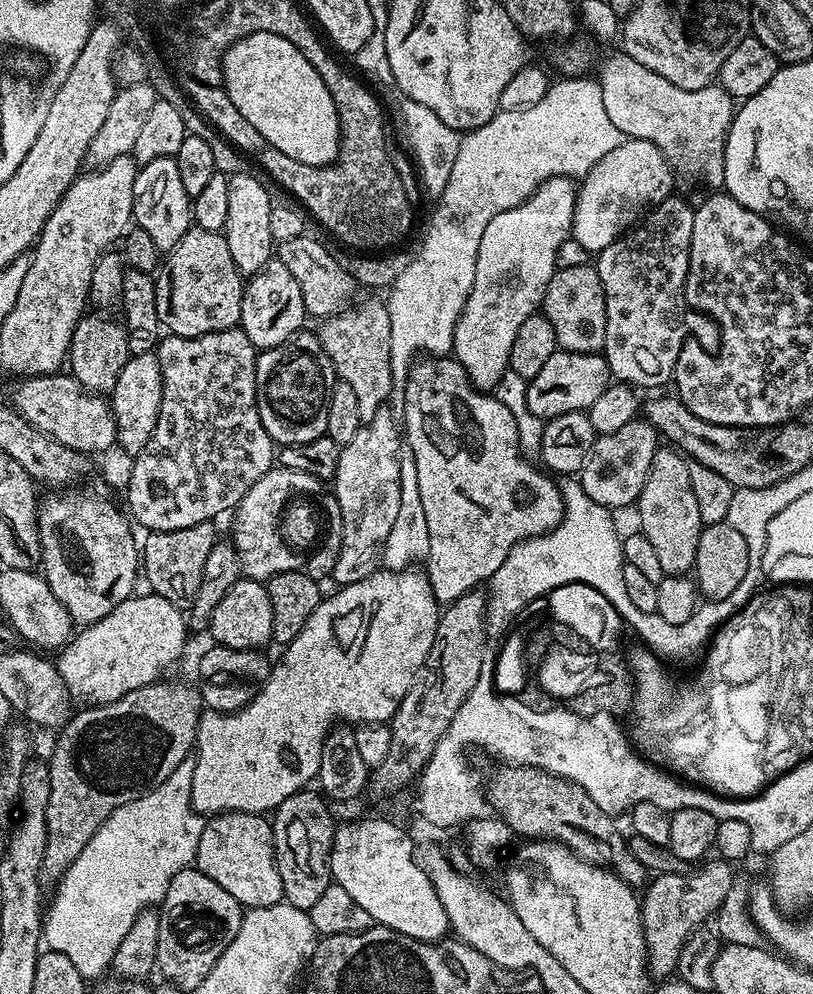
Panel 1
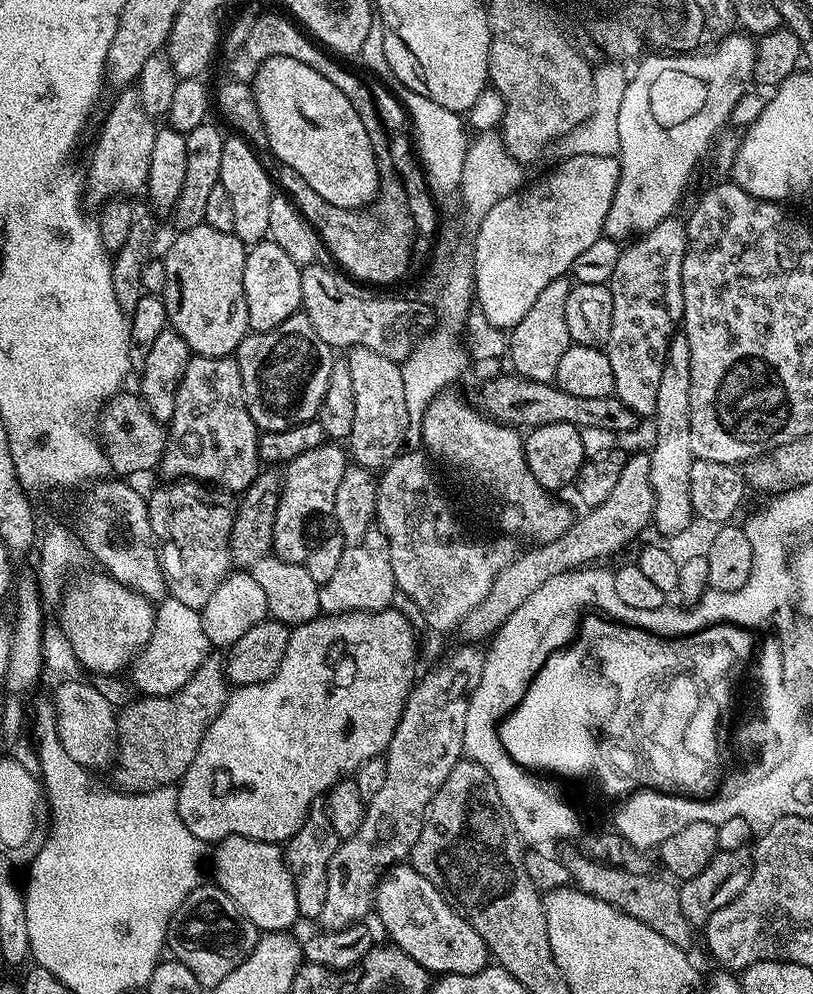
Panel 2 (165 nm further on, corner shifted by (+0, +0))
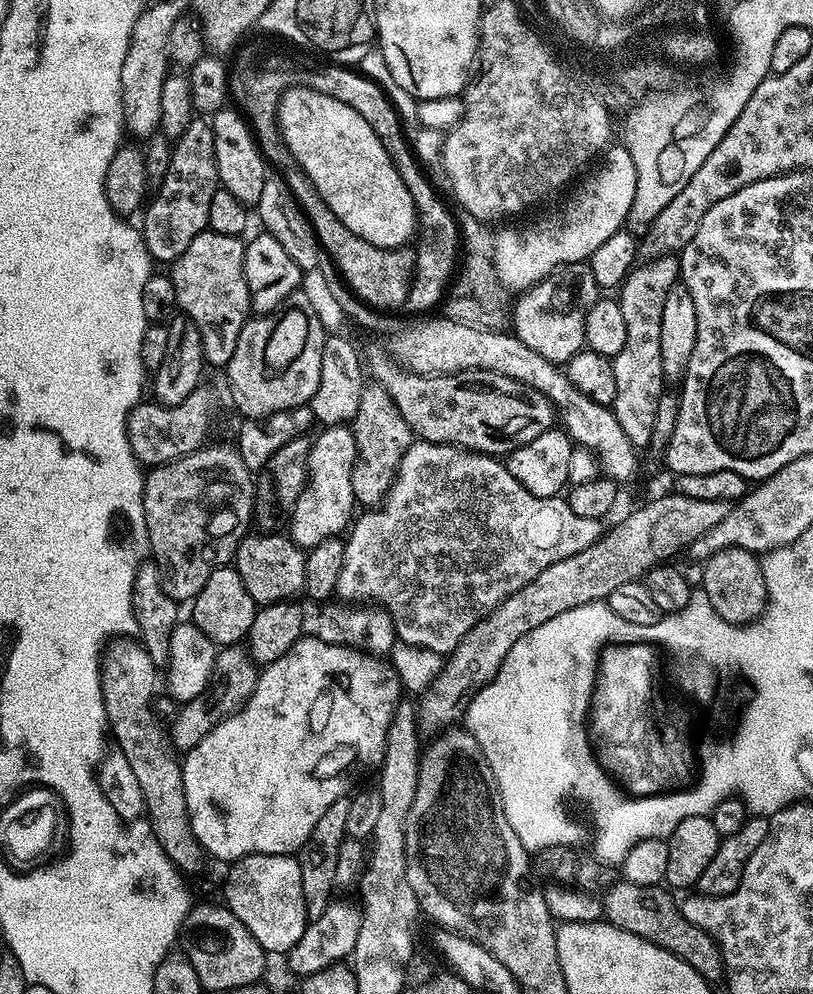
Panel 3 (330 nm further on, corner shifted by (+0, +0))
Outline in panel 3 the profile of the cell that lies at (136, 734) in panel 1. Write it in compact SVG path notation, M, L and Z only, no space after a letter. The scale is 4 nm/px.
M243 643L223 645L216 653L216 665L212 671L212 683L198 698L187 701L179 709L179 716L170 724L170 735L177 749L187 750L198 746L214 726L218 726L228 716L239 712L254 694L260 672L251 652Z

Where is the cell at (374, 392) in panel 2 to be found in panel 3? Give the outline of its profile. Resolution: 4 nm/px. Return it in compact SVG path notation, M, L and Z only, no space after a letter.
M375 382L365 387L362 402L358 402L358 414L352 419L350 427L356 439L357 455L352 466L354 498L361 509L372 510L383 505L388 491L396 481L396 471L406 450L414 442L414 437L386 390Z

